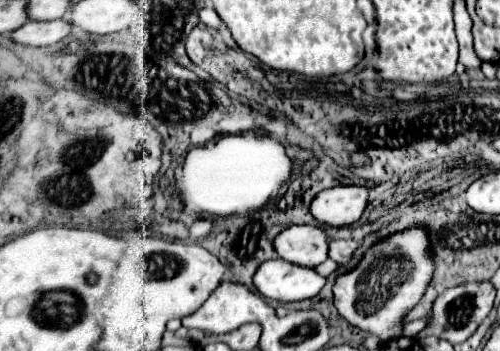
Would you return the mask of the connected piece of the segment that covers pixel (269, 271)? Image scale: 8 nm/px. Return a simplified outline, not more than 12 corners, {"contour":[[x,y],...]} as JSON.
{"contour":[[285,259],[257,269],[257,291],[273,301],[301,301],[325,285],[315,269]]}

